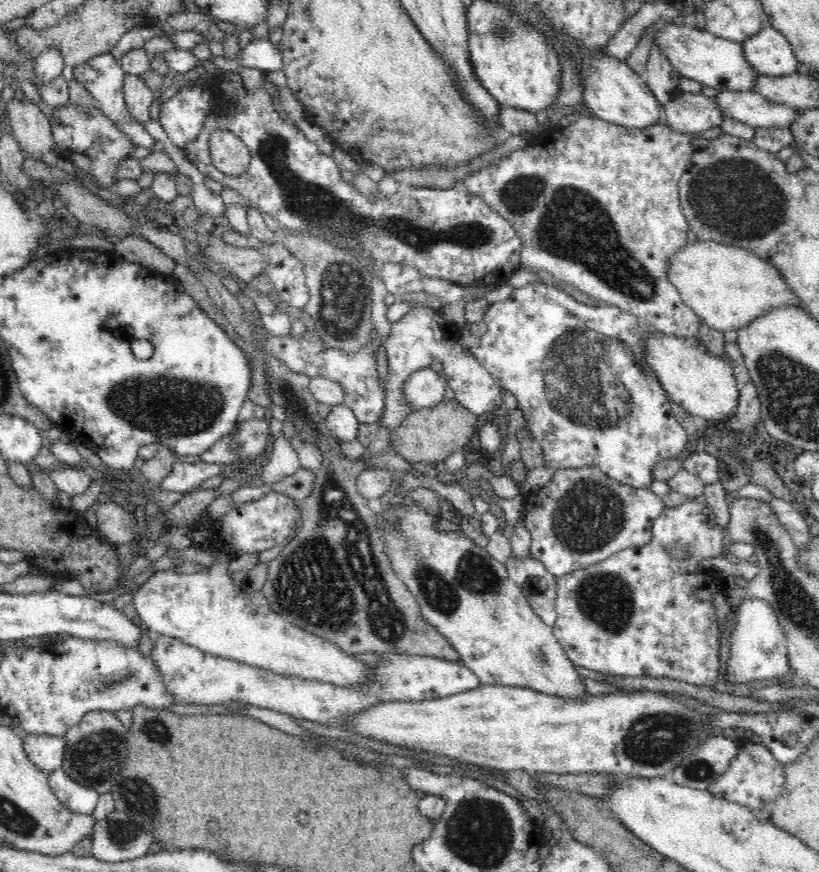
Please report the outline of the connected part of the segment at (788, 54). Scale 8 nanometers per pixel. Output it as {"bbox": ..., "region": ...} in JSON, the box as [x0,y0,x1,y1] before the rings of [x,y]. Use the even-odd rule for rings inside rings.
{"bbox":[743,27,799,76],"region":[[[766,27],[743,40],[744,56],[760,75],[786,76],[797,71],[799,61],[788,39]]]}

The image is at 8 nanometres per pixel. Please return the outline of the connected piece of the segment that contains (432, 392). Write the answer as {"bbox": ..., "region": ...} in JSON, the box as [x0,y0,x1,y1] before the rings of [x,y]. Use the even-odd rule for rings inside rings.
{"bbox":[404,367,447,411],"region":[[[432,367],[414,372],[405,384],[404,399],[411,411],[430,408],[440,404],[444,398],[447,381]]]}

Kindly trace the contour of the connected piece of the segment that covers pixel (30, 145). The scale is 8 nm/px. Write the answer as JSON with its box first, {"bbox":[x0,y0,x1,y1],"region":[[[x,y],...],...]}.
{"bbox":[6,98,55,161],"region":[[[14,98],[7,105],[6,112],[10,117],[13,137],[28,159],[40,161],[55,146],[50,120],[38,105],[24,98]]]}

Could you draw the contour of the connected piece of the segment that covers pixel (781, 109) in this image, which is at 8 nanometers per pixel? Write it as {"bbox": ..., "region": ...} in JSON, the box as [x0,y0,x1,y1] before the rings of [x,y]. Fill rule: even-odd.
{"bbox":[714,90,799,128],"region":[[[721,90],[714,101],[724,117],[739,120],[752,128],[790,128],[799,110],[770,103],[756,91]]]}

